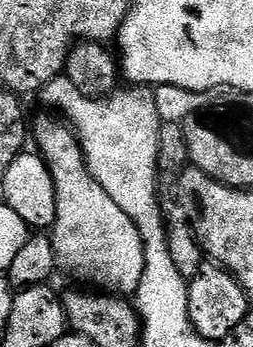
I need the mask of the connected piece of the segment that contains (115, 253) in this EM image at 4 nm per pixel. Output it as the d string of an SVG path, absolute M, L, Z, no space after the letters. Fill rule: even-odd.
M40 117L34 121L34 145L36 141L35 148L56 184L57 217L51 239L57 266L65 269L74 280L89 281L92 284L89 286L105 294L134 295L144 274L142 235L130 215L102 191L98 179L88 170L72 126L67 120L56 117Z

